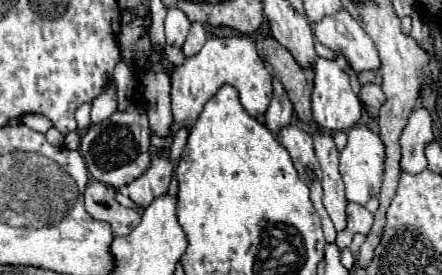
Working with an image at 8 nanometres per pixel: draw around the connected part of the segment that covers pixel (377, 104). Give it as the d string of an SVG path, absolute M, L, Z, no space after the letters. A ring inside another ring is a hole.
M374 83L364 85L362 91L360 91L360 95L362 95L362 101L364 101L368 107L374 107L374 109L380 109L382 103L386 101L386 95L384 95L384 91L380 89L380 85L374 85Z

